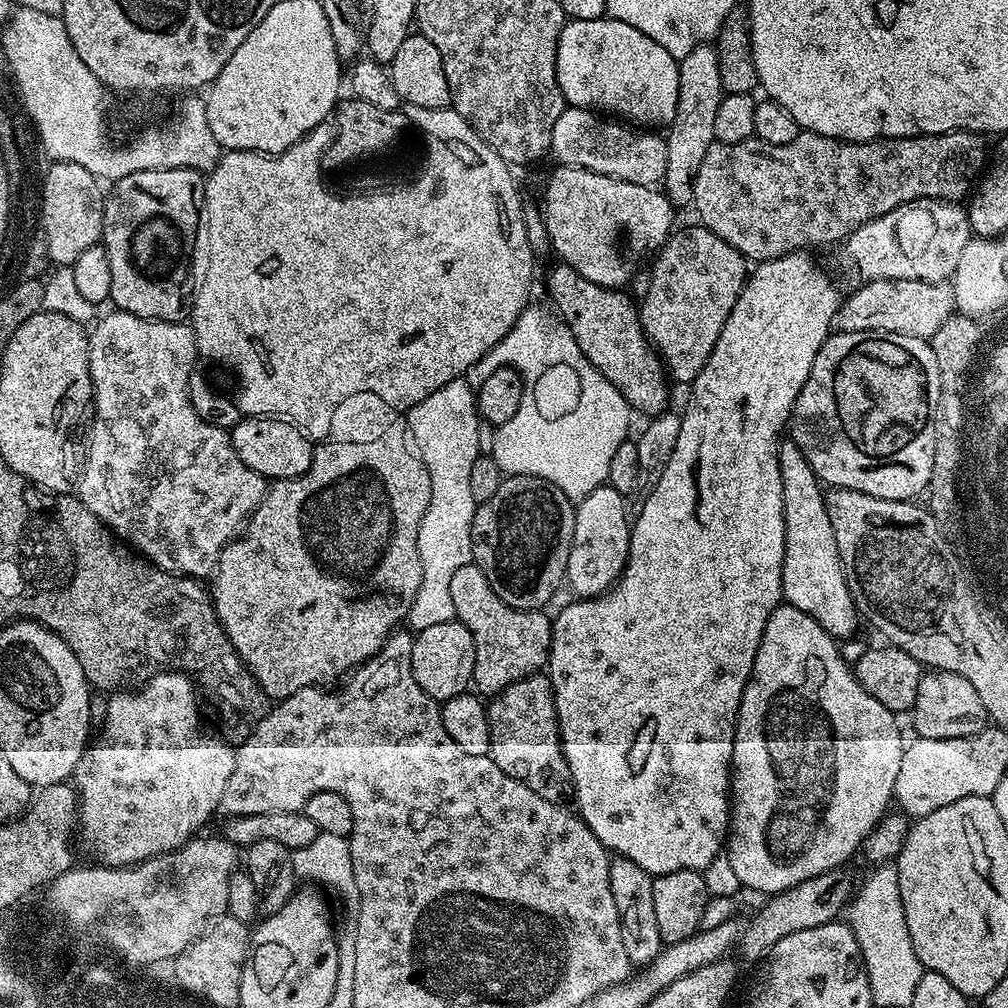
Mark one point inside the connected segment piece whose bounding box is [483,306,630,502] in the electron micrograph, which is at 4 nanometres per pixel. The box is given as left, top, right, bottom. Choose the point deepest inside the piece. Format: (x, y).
(572, 419)

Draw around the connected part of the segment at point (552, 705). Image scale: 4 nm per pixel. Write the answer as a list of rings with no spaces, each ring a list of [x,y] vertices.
[[[547,675],[527,676],[511,684],[497,696],[491,697],[487,705],[490,722],[491,758],[506,774],[522,778],[528,789],[551,804],[563,805],[564,799],[573,795],[572,775],[564,757],[564,747],[560,745],[560,723],[556,720],[556,699],[552,693],[552,683]]]

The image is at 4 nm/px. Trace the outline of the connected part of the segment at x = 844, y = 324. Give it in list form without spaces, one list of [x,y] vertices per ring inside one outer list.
[[[869,280],[852,297],[841,303],[835,327],[842,332],[875,332],[906,334],[910,338],[928,340],[954,313],[957,301],[947,283],[921,280]]]

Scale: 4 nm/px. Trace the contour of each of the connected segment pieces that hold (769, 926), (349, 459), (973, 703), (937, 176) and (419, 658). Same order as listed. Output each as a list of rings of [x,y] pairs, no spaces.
[[[835,868],[826,874],[818,874],[814,878],[806,878],[806,882],[798,882],[798,886],[790,886],[785,892],[777,892],[767,897],[768,905],[756,912],[756,917],[745,927],[738,945],[748,960],[759,962],[767,956],[782,938],[789,934],[798,934],[798,930],[814,930],[814,926],[826,926],[837,919],[840,911],[845,911],[854,892],[852,880],[844,868]]]
[[[387,439],[370,442],[342,442],[341,444],[317,443],[312,449],[310,470],[306,474],[289,480],[277,480],[265,491],[262,502],[252,512],[252,517],[245,524],[243,532],[231,540],[222,550],[216,563],[216,571],[210,577],[210,603],[216,608],[216,617],[224,627],[224,633],[230,638],[236,653],[252,672],[258,686],[268,696],[269,701],[285,700],[303,688],[332,686],[336,679],[347,677],[349,673],[365,664],[375,656],[389,636],[397,631],[396,624],[408,615],[408,608],[418,594],[422,582],[422,562],[418,558],[418,526],[422,526],[422,514],[430,506],[430,474],[424,469],[419,455],[407,443],[399,444]]]
[[[928,670],[918,682],[916,706],[910,713],[912,728],[919,738],[970,738],[989,727],[988,712],[978,698],[978,690],[953,672]]]
[[[802,130],[798,134],[798,138],[794,138],[794,142],[786,142],[786,146],[770,146],[766,142],[755,138],[743,140],[740,142],[740,154],[738,156],[734,154],[734,172],[732,174],[730,174],[730,170],[728,170],[728,174],[726,174],[726,170],[724,170],[724,174],[722,174],[722,170],[712,170],[712,185],[714,185],[714,190],[712,191],[712,222],[710,222],[708,229],[714,234],[718,234],[718,238],[730,242],[749,262],[755,261],[757,258],[763,258],[764,260],[782,258],[783,256],[788,256],[791,252],[813,250],[812,248],[818,247],[819,244],[838,243],[837,245],[839,245],[841,242],[847,241],[852,232],[861,228],[866,222],[870,222],[879,216],[885,216],[890,210],[894,210],[903,204],[908,204],[911,200],[963,201],[973,191],[978,177],[985,169],[986,152],[984,156],[984,140],[985,137],[979,132],[966,132],[963,130],[938,134],[937,136],[899,136],[893,140],[885,138],[867,142],[835,140],[817,132],[805,132]]]
[[[459,620],[442,622],[415,633],[412,642],[412,673],[426,694],[437,702],[454,698],[472,684],[474,670],[474,638]]]

